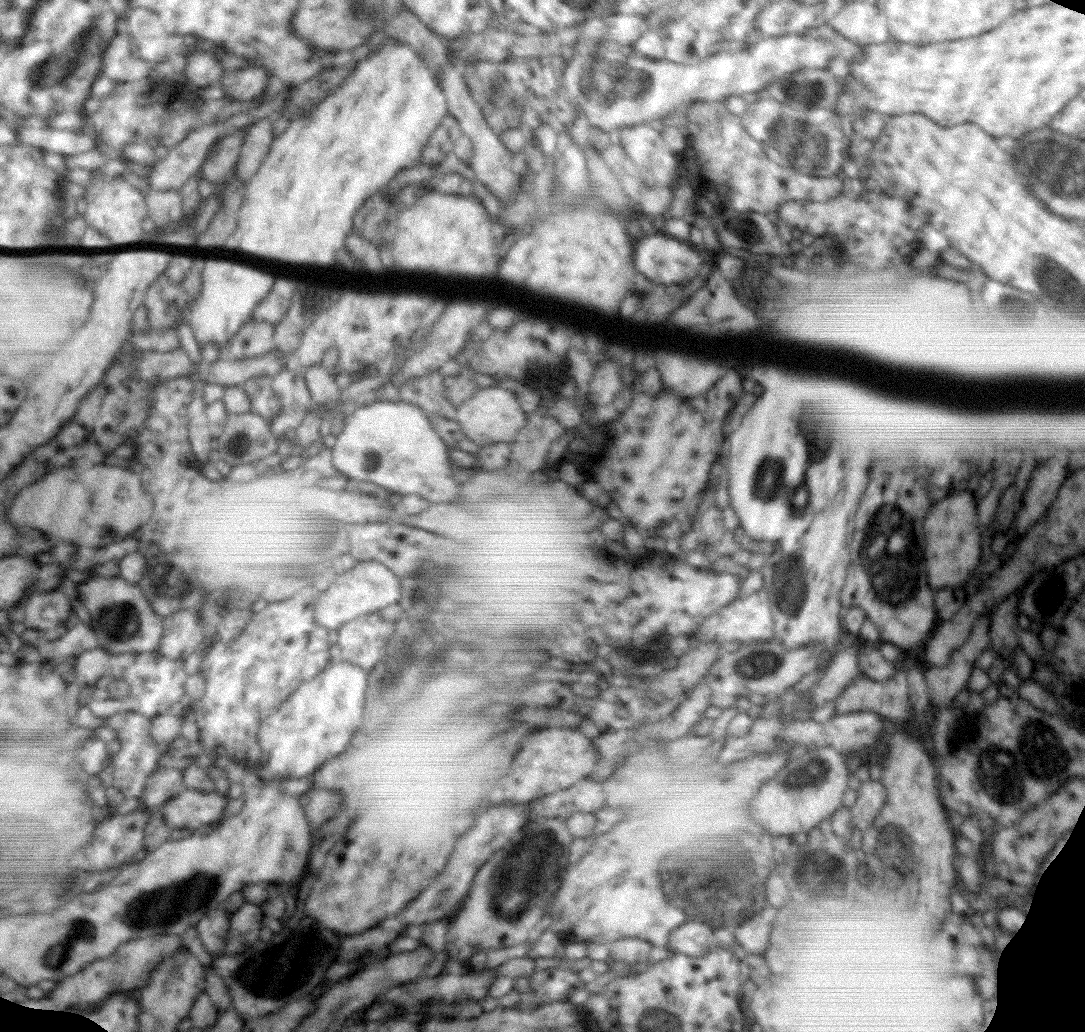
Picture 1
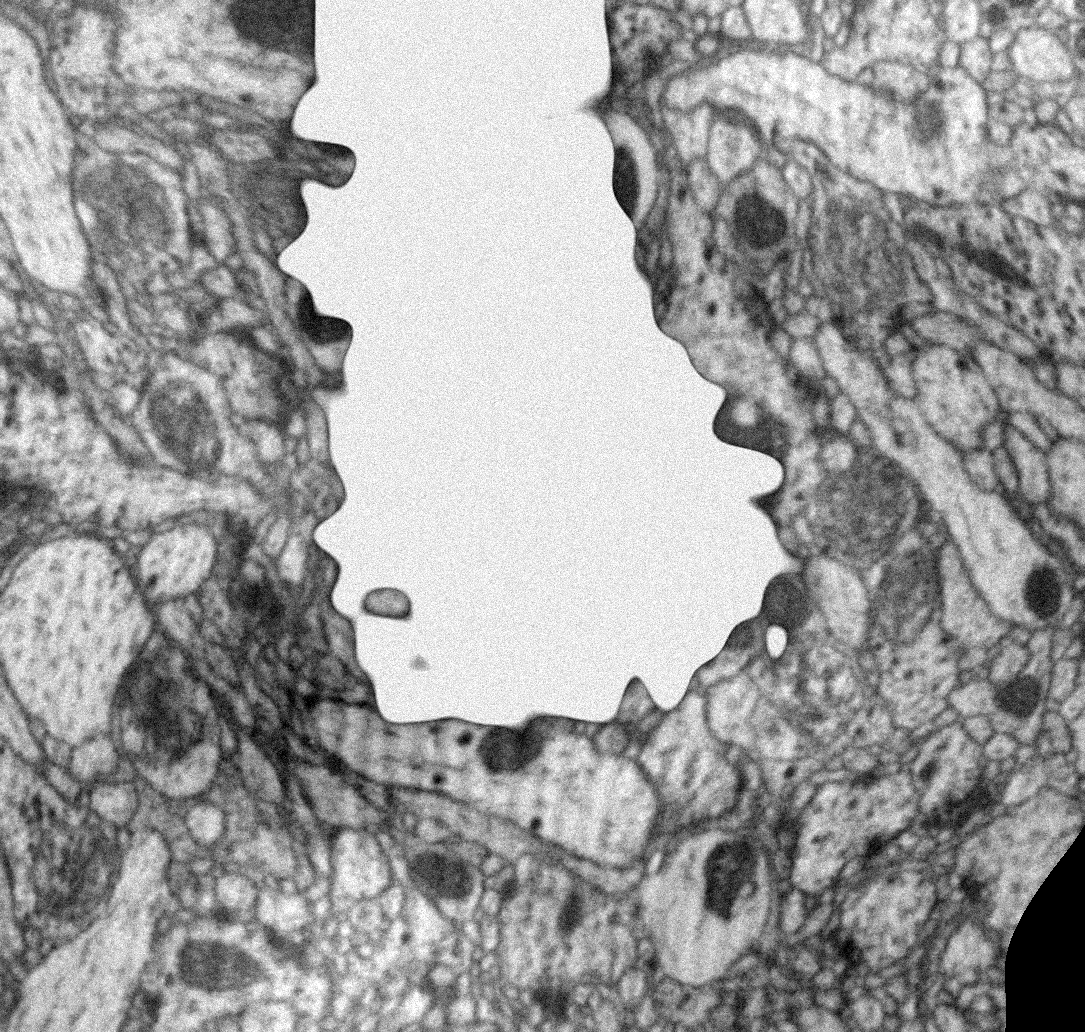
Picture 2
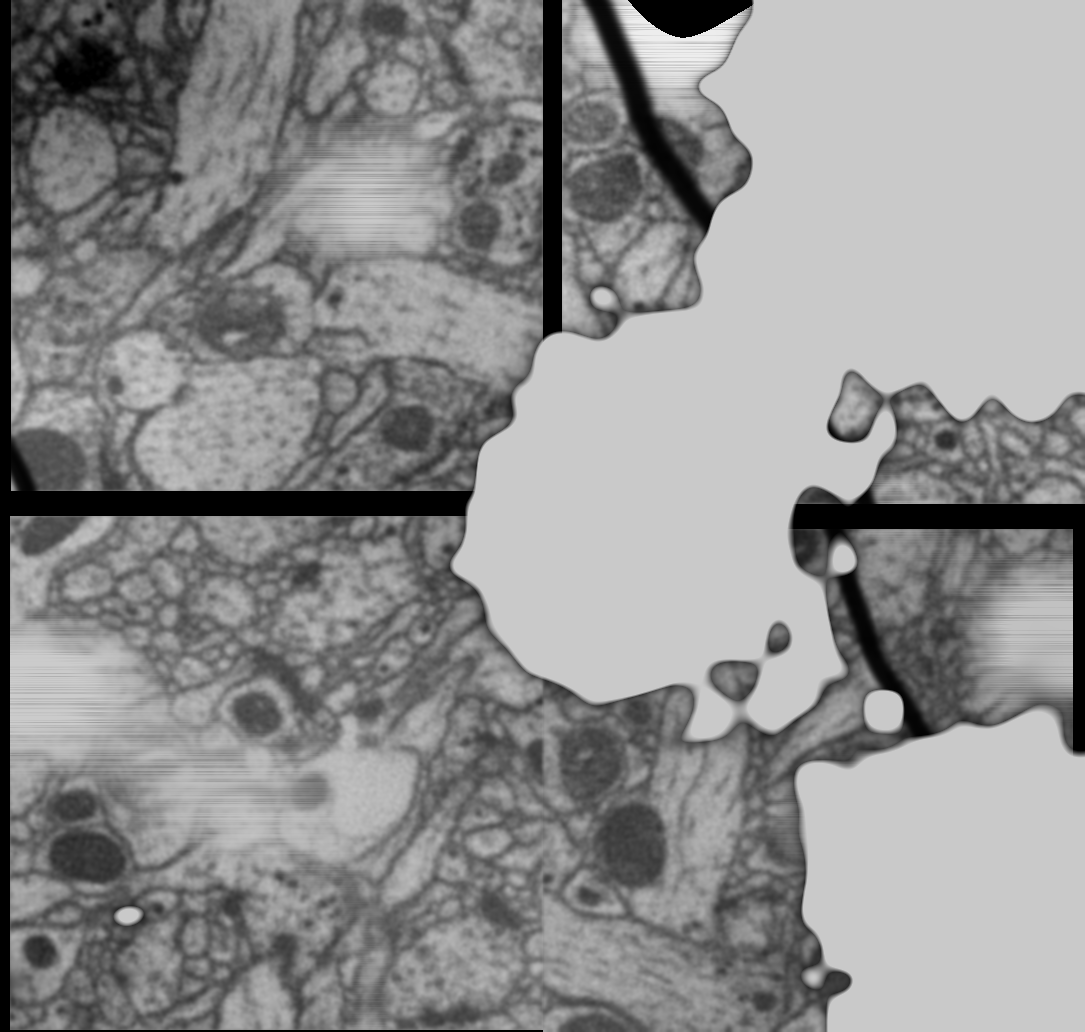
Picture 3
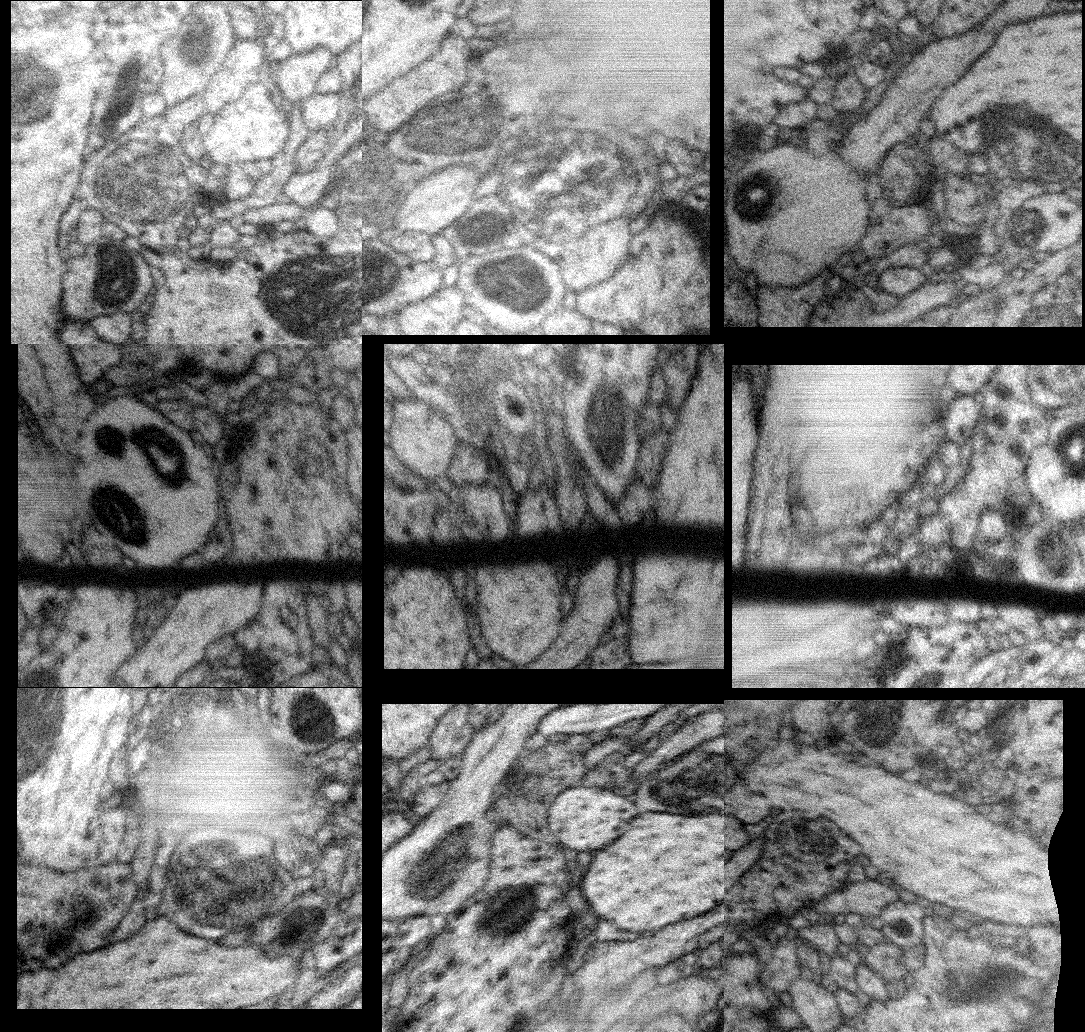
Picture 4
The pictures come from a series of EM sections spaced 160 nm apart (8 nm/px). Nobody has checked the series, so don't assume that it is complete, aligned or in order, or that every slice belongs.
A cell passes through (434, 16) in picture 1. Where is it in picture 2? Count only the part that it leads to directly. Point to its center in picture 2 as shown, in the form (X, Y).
(174, 562)

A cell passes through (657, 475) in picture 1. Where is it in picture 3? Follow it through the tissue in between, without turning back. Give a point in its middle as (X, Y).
(874, 572)

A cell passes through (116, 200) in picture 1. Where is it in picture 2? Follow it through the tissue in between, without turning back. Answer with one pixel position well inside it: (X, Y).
(360, 872)

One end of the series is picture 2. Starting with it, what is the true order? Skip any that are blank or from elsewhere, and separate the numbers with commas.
2, 4, 3, 1

